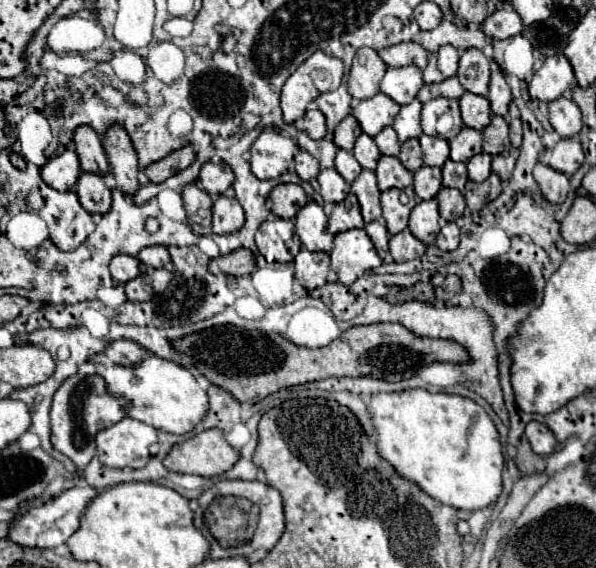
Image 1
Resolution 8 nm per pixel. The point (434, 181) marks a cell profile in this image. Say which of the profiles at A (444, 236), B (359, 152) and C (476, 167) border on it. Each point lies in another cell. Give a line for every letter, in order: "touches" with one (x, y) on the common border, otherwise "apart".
A: apart
B: apart
C: apart

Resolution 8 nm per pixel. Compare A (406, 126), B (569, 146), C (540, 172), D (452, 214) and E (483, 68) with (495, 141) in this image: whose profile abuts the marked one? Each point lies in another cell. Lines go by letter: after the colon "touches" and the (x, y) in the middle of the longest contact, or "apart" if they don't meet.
A: apart
B: apart
C: apart
D: apart
E: apart

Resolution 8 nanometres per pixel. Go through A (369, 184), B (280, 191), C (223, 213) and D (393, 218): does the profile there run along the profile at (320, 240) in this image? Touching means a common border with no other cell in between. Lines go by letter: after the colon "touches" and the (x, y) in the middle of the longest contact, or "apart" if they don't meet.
A: apart
B: touches (301, 208)
C: apart
D: apart

